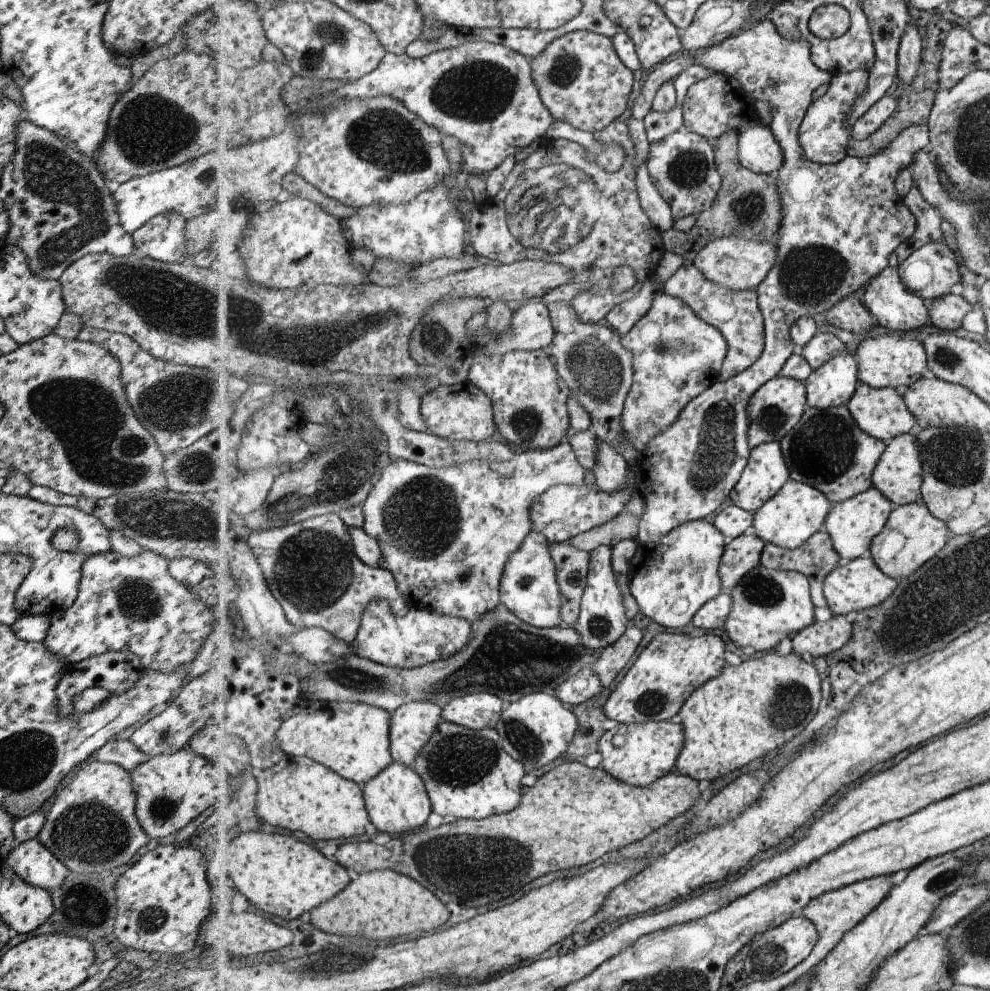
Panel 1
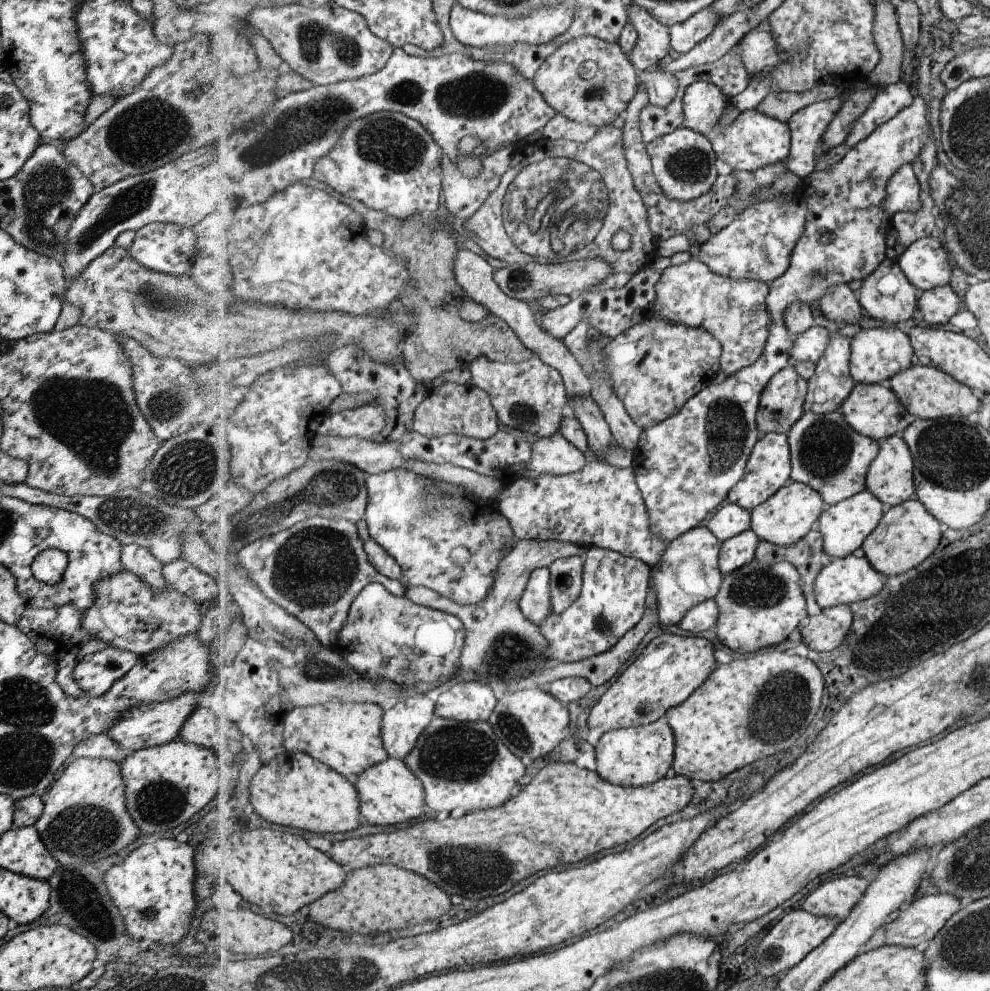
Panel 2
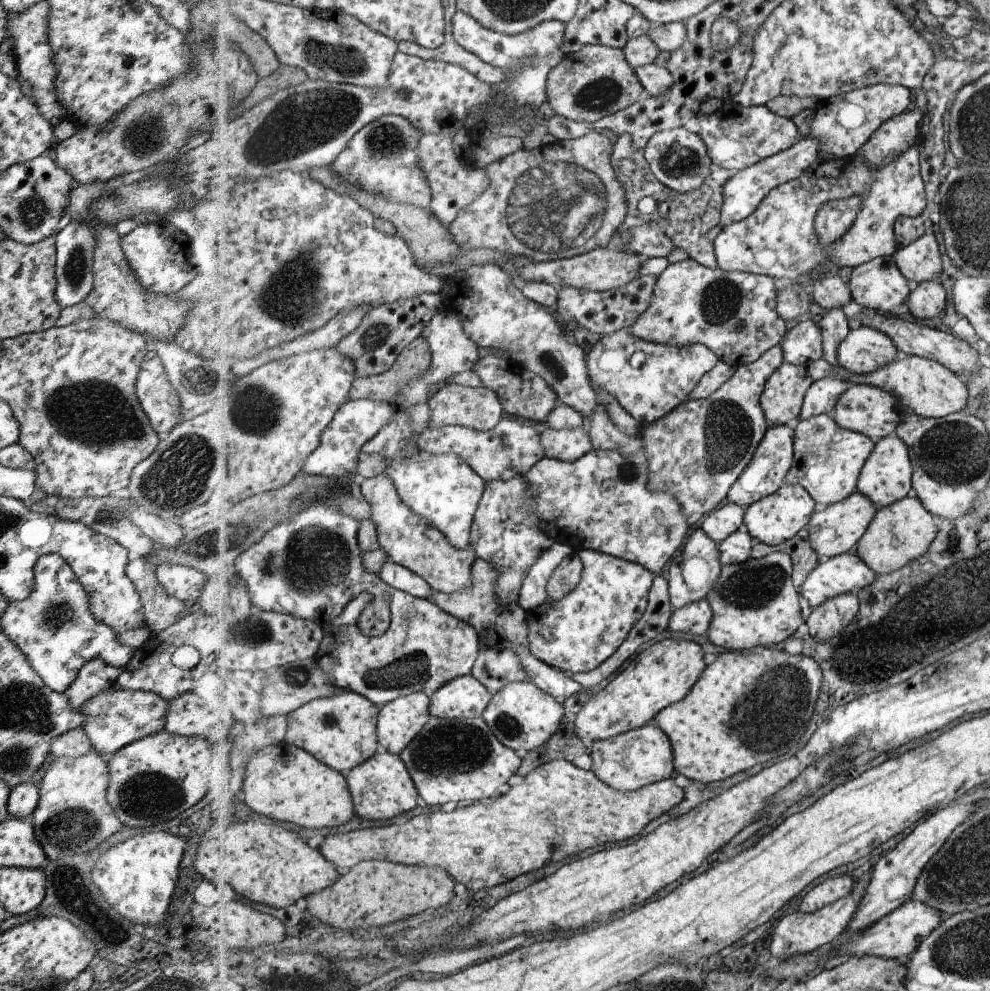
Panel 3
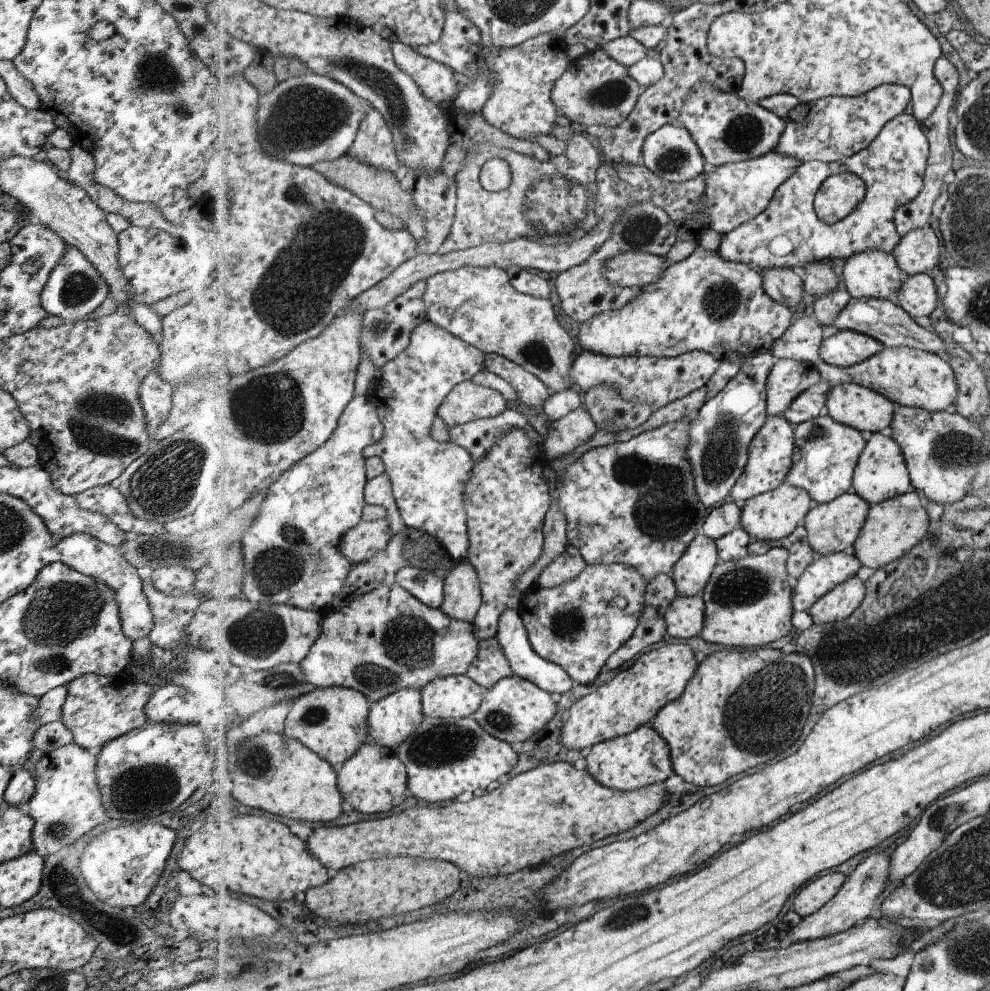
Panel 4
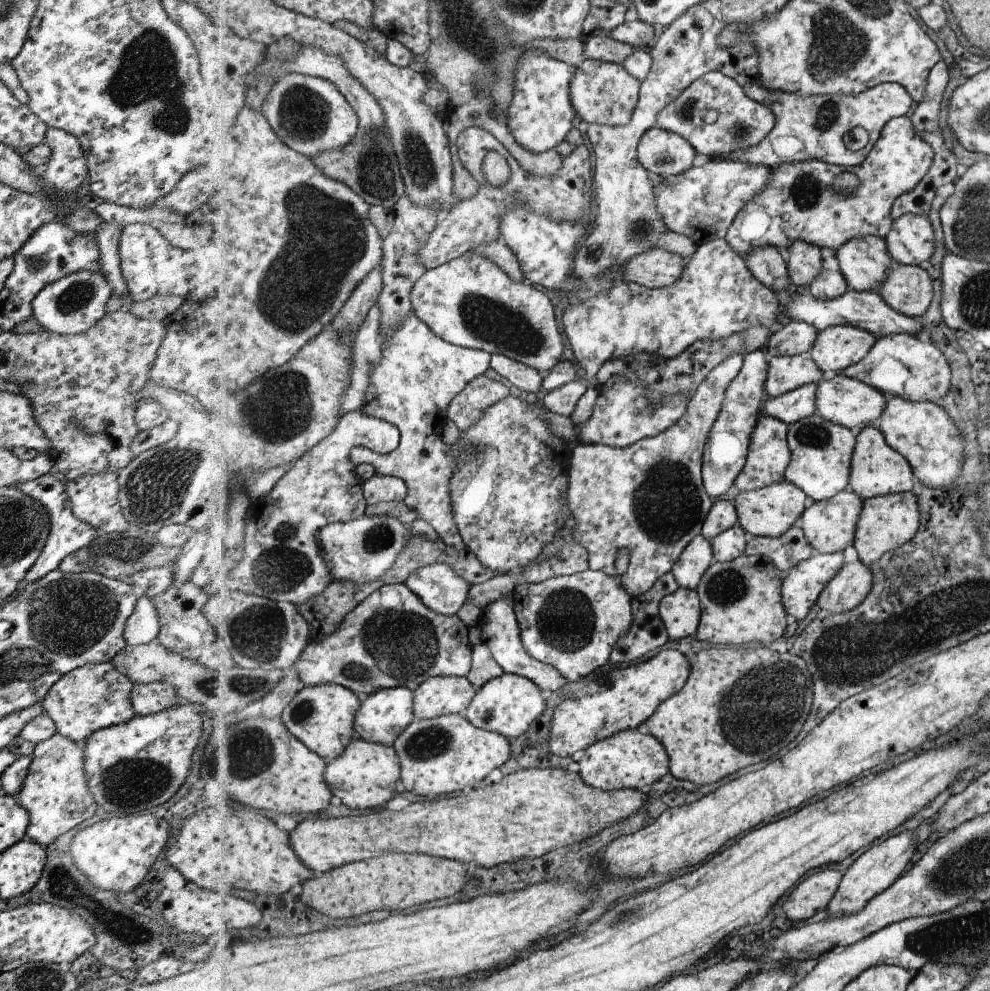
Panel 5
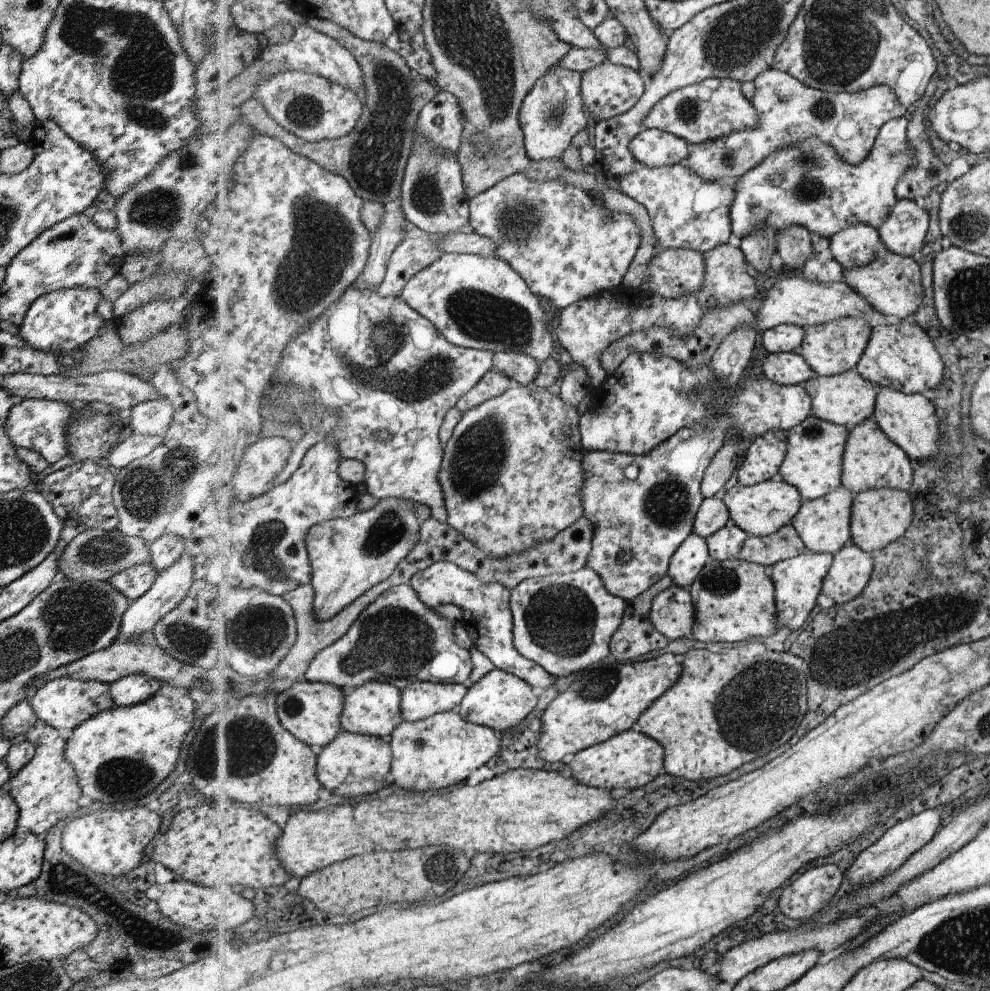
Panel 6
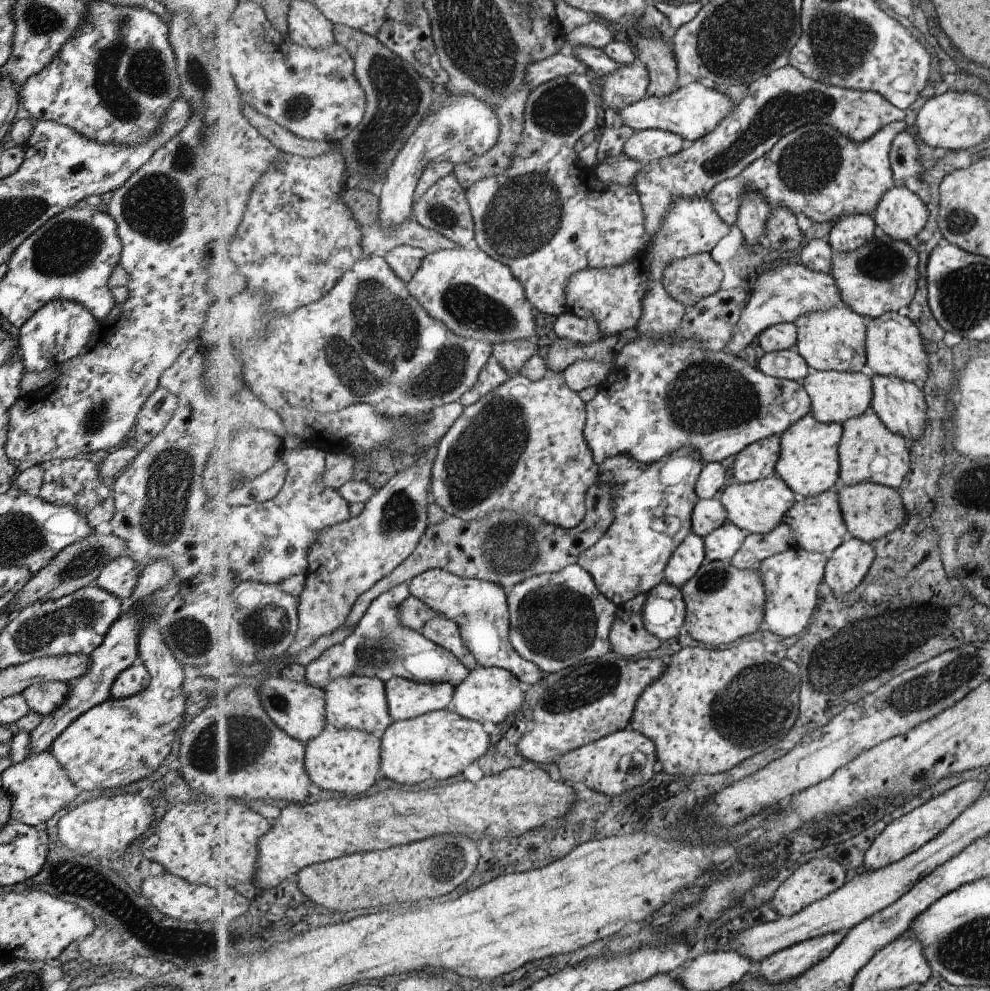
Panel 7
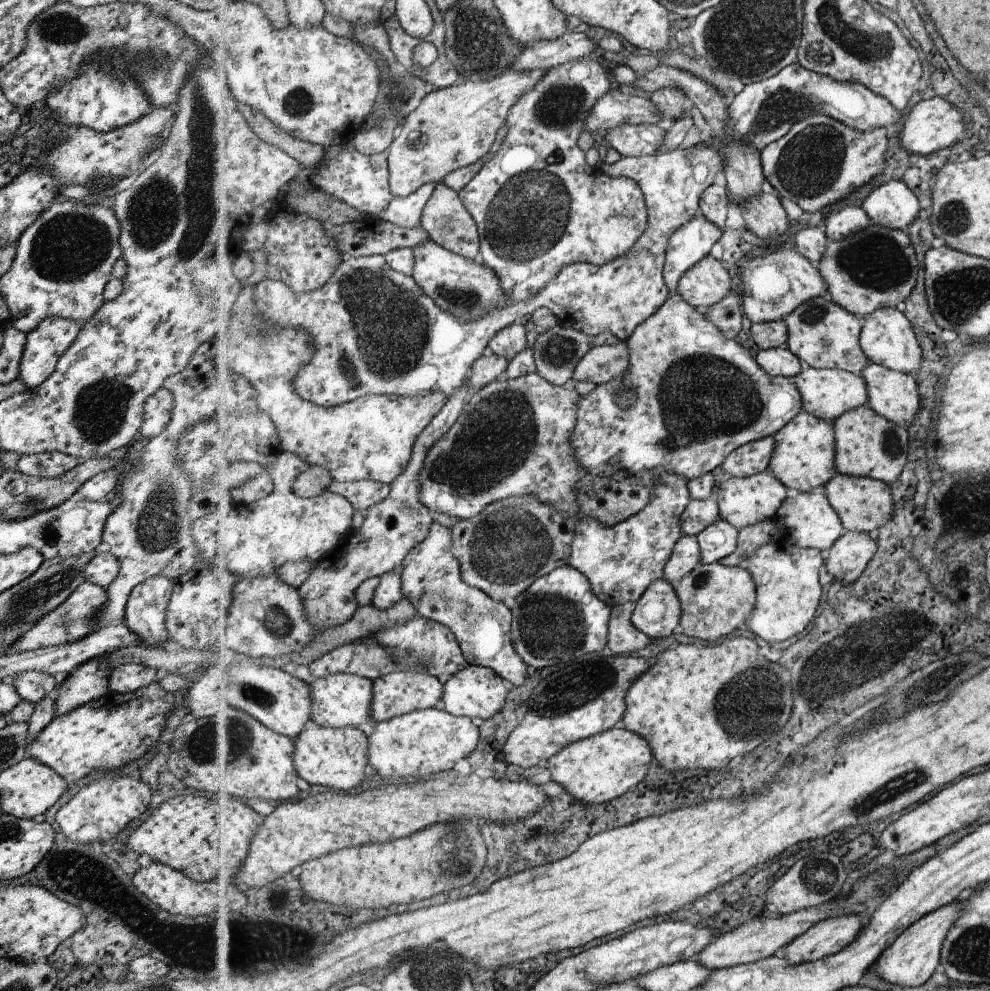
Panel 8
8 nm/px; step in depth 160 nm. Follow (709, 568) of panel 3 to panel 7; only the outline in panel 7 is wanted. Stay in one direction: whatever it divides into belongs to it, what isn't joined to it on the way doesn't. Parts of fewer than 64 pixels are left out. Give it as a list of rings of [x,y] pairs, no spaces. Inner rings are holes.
[[[693,532],[673,553],[666,568],[667,582],[683,588],[697,574],[701,565],[707,562],[705,539]]]

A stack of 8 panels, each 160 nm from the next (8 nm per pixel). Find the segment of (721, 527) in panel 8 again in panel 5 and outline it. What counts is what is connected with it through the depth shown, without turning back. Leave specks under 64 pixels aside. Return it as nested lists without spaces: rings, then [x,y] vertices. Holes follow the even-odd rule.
[[[738,522],[733,528],[722,532],[712,539],[717,561],[732,561],[743,556],[751,535]]]

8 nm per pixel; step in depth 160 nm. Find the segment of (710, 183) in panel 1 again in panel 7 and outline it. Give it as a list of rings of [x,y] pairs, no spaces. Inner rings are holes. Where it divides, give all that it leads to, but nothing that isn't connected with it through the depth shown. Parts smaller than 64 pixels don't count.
[[[647,129],[637,131],[625,143],[624,149],[629,158],[645,166],[676,155],[687,145],[688,141],[680,134],[663,129]]]

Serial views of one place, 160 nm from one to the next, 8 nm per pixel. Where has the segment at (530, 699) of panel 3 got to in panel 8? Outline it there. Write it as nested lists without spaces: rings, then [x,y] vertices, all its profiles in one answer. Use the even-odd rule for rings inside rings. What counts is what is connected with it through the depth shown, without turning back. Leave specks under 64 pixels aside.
[[[469,665],[456,675],[444,680],[441,706],[454,715],[469,718],[492,719],[508,702],[512,685],[491,667]]]

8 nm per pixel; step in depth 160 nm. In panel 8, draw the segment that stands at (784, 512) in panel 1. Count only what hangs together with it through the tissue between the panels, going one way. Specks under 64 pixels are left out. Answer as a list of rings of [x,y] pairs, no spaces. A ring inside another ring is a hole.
[[[770,468],[761,474],[744,479],[729,477],[726,481],[720,482],[718,487],[716,500],[717,504],[720,504],[720,516],[738,529],[774,519],[788,498],[787,487]]]

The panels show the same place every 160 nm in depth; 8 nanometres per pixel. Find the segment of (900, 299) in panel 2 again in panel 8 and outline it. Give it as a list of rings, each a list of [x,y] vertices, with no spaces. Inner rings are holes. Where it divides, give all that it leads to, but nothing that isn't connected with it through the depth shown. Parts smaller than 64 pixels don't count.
[[[861,206],[845,207],[831,213],[824,222],[829,241],[840,241],[858,232],[864,231],[873,224],[868,212]]]

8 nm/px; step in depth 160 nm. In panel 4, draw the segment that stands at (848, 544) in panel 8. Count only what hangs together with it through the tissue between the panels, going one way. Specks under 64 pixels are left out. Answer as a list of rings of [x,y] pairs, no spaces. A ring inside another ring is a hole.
[[[855,576],[828,592],[808,611],[811,613],[815,625],[845,620],[863,604],[866,596],[866,583],[861,582],[861,578]]]

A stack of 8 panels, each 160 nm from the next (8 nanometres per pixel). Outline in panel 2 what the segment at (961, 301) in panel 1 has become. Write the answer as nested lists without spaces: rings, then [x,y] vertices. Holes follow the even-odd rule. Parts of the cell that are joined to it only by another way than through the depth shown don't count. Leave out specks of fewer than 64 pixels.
[[[949,285],[919,293],[919,312],[929,324],[947,324],[962,310],[961,297]]]

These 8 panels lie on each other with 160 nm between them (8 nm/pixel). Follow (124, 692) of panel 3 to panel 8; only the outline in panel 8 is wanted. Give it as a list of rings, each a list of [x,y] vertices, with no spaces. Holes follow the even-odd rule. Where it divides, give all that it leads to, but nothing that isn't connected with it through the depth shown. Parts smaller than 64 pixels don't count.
[[[25,671],[8,681],[13,685],[21,699],[35,704],[57,686],[58,680],[59,678],[53,675],[37,671]]]

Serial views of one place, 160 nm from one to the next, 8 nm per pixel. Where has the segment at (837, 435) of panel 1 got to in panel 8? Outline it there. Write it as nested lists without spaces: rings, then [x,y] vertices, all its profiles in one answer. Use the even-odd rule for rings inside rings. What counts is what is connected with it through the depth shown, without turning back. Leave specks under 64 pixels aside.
[[[803,410],[776,435],[776,450],[770,469],[787,488],[799,493],[811,492],[813,488],[826,486],[839,474],[836,469],[836,432],[834,421],[824,421],[813,413]]]

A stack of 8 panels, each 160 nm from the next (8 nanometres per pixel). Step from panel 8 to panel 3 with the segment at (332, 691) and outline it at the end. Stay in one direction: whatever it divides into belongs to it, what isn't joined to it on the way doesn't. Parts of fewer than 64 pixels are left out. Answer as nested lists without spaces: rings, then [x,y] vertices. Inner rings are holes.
[[[425,693],[396,698],[380,709],[377,729],[382,749],[400,755],[432,719],[432,700]]]

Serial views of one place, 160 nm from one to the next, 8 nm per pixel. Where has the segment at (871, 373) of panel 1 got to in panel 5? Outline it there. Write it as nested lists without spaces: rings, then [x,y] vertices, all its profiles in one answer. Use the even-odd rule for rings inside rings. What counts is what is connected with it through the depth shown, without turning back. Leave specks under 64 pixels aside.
[[[839,325],[820,331],[809,356],[825,372],[840,374],[863,360],[878,341],[865,329]]]

